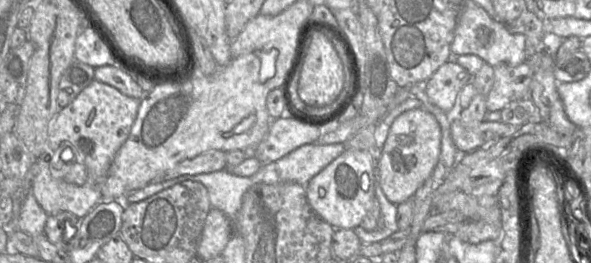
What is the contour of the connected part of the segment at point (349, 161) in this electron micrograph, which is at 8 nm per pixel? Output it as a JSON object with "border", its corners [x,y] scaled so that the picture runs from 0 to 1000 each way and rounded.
{"border":[[[585,563],[516,707],[528,795],[567,871],[607,859],[635,753],[635,620],[621,574]]]}

